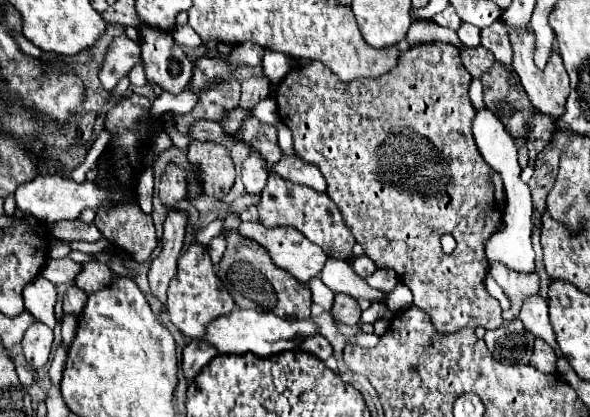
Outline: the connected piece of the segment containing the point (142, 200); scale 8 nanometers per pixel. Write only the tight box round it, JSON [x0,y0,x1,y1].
[136,167,154,215]

